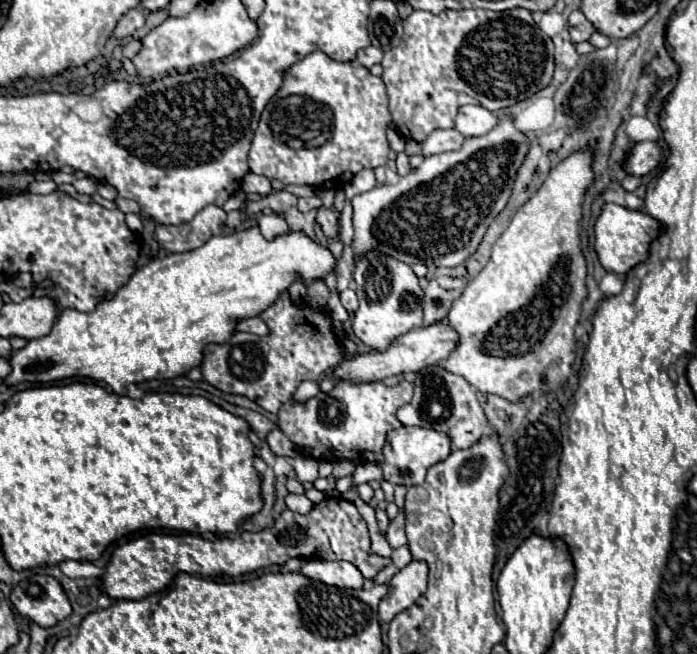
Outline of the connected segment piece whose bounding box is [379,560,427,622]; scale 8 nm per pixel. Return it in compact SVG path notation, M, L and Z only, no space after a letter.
M411 560L389 582L387 596L379 602L379 616L391 622L395 614L407 610L427 590L427 562Z

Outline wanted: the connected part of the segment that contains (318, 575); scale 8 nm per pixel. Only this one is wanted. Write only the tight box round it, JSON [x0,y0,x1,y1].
[301,560,365,588]

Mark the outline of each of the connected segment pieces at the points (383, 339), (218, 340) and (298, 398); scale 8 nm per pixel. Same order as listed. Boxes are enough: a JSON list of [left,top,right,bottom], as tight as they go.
[[353,250,423,350],[5,226,337,394],[293,382,319,402]]

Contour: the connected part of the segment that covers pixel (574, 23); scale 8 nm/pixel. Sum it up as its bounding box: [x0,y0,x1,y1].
[569,10,595,42]

